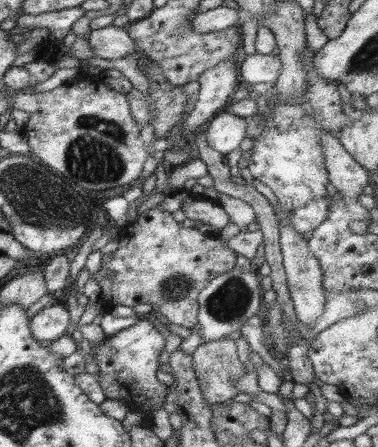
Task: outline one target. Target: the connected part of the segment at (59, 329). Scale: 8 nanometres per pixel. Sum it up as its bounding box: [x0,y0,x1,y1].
[29,304,69,344]

